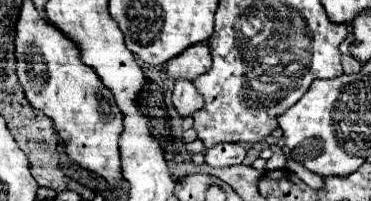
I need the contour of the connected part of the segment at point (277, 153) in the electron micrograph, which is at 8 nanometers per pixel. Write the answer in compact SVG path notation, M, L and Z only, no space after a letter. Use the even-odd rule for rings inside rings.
M277 145L271 147L271 151L273 151L273 157L267 161L267 169L281 169L281 167L285 167L285 155L283 155L283 151Z

